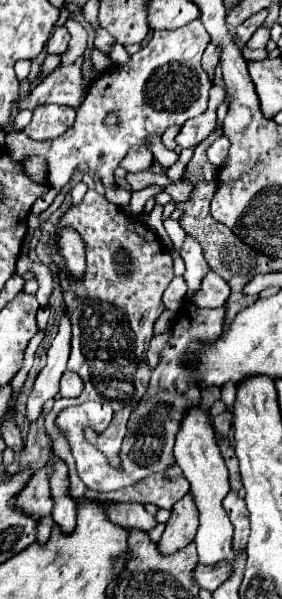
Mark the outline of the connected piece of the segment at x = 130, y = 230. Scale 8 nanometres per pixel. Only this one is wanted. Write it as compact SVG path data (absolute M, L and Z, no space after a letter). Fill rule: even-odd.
M87 190L83 202L79 206L71 206L63 214L59 224L73 226L83 236L87 246L87 272L83 280L75 286L67 284L63 274L63 262L57 256L57 250L53 248L53 260L59 268L63 290L75 292L79 288L79 300L65 300L73 324L71 356L67 368L83 378L85 388L77 398L55 400L53 410L45 416L45 430L51 450L59 454L61 460L65 460L65 464L69 466L70 493L74 498L79 499L86 497L85 491L88 488L78 476L69 442L63 440L57 426L53 424L55 416L59 414L59 410L67 406L83 404L87 400L99 400L99 402L107 400L115 410L115 416L111 426L101 438L101 452L111 462L119 462L117 454L123 442L127 418L135 408L135 404L139 404L139 400L143 398L143 392L147 392L147 384L151 378L151 368L147 364L145 352L147 352L147 342L153 338L153 324L159 318L159 314L165 310L161 302L161 294L173 280L173 260L159 242L159 238L155 236L155 232L149 230L149 226L141 224L141 220L137 218L123 216L119 206L111 204L105 196L97 194L95 190ZM121 252L127 254L125 266L129 268L129 274L123 274L121 262L115 260L115 256Z

